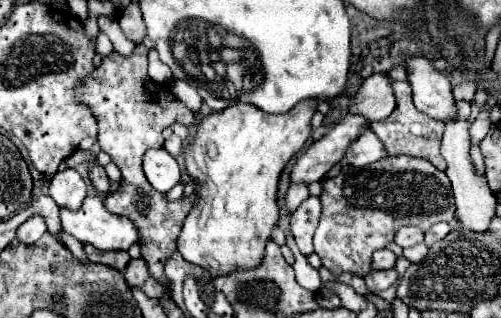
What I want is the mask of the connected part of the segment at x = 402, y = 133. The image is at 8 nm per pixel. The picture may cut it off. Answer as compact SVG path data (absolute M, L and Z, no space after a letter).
M391 82L395 96L397 96L397 108L395 112L379 122L371 124L371 130L379 136L379 140L385 144L389 156L415 156L415 158L425 158L429 160L437 170L445 172L445 160L439 154L439 146L441 146L441 136L443 136L443 124L439 120L433 120L429 116L425 116L423 112L417 112L417 108L413 106L411 100L411 86L409 82Z

